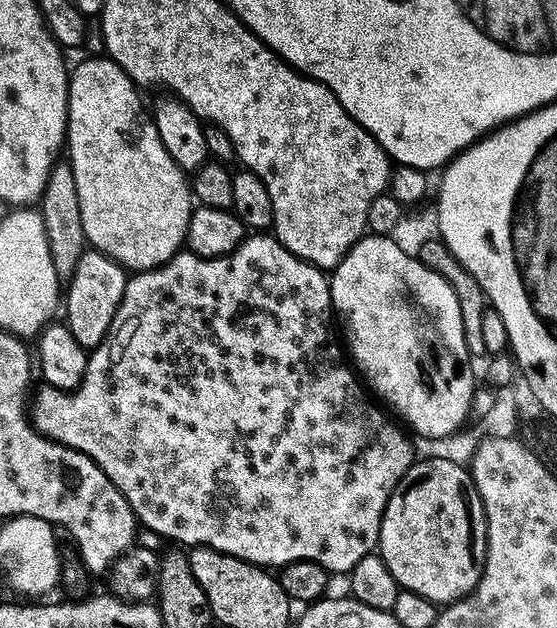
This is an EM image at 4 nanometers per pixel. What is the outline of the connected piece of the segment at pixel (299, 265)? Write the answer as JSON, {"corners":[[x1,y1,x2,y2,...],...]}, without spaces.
{"corners":[[273,235,250,236,241,242,241,246,238,249,234,249,232,253,225,254,224,257,199,257,195,253,183,251,173,261,170,261,168,265,152,269,149,272,138,272,136,275,129,277,129,285,125,289,125,298,115,315,113,328,109,330,109,336,105,338,105,342,101,344,100,348,92,350,89,357,89,369,86,371,86,377,83,379,82,385,73,392,61,392,54,387,44,386,43,390,38,395,36,392,34,396,31,405,31,420,35,428,44,437,49,437,51,440,60,443,60,445,65,445,69,449,74,449,90,457,105,472,107,479,111,479,111,483,115,483,115,487,127,499,127,503,135,511,138,522,144,528,146,525,151,532,158,533,159,536,166,537,169,541,178,541,181,544,178,546,214,549,223,555,231,555,235,559,246,561,252,565,262,566,270,571,281,571,285,566,295,564,298,561,310,561,311,563,321,565,330,575,336,575,336,573,352,574,357,565,374,556,375,550,378,548,381,524,384,521,384,513,387,511,388,501,392,499,392,495,399,487,401,481,413,468,415,458,413,458,413,445,405,438,406,430,400,424,397,424,398,426,392,425,389,422,390,414,380,404,377,404,377,406,369,402,370,394,367,392,366,386,362,384,358,374,352,368,349,370,345,366,346,354,343,352,343,349,343,354,341,354,340,347,329,342,329,324,335,321,333,296,329,290,330,284,330,278,322,270,305,261,301,261,291,251,285,249]]}

